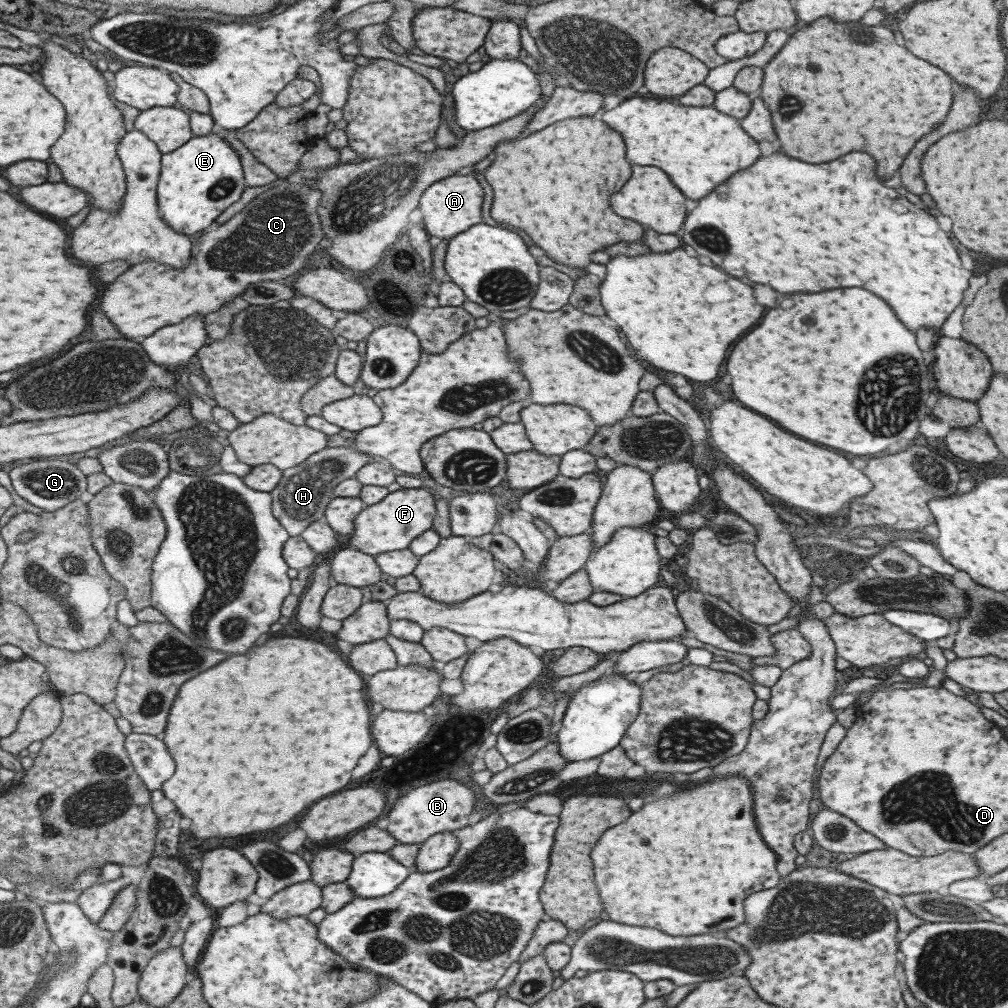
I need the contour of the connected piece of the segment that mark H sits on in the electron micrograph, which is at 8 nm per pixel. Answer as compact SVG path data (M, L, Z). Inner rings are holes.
M345 446L337 448L322 448L319 452L306 458L300 465L292 466L281 472L281 478L275 488L269 492L271 497L271 512L277 522L286 530L289 537L301 534L301 530L315 520L324 520L323 511L330 500L331 489L339 482L347 480L364 464L379 458L351 450Z

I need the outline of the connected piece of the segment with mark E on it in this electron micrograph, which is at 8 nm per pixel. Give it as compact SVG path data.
M217 131L192 137L175 151L160 157L160 174L155 188L157 213L169 227L192 239L203 230L212 227L215 218L236 202L245 188L240 158L228 144L228 135L225 131Z

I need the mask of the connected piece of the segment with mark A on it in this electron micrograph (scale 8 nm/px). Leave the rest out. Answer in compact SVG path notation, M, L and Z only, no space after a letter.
M464 172L433 182L418 199L418 210L421 210L422 220L420 225L428 236L436 236L440 239L451 238L470 226L481 223L482 197L483 192L477 180Z

